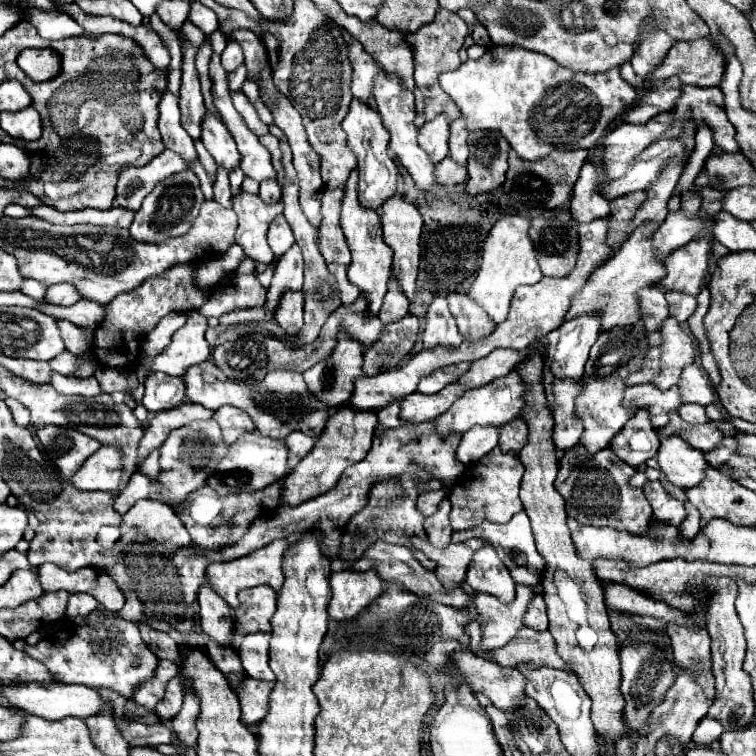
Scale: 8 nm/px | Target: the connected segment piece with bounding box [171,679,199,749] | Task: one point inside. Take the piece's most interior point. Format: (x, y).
(183, 724)

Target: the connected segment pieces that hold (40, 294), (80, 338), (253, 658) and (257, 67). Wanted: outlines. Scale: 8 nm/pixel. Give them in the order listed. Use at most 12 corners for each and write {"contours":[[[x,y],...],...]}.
{"contours":[[[25,279],[19,291],[43,299],[47,289],[33,279]],[[57,321],[65,349],[89,351],[85,331],[71,321]],[[263,631],[245,635],[237,649],[245,673],[275,681],[269,669],[269,639]],[[234,30],[250,75],[269,68],[265,45],[253,32]]]}

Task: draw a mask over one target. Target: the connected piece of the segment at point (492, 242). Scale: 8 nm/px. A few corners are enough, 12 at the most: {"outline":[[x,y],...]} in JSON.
{"outline":[[507,213],[485,239],[467,295],[505,321],[519,285],[543,277],[525,215]]}

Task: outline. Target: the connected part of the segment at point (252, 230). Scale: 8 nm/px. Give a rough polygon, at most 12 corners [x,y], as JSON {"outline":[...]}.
{"outline":[[257,195],[233,197],[237,243],[257,263],[273,263],[267,227],[283,203]]}

